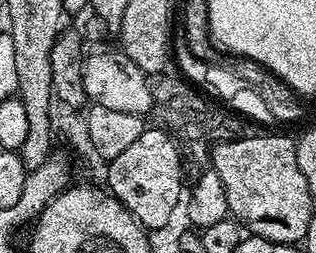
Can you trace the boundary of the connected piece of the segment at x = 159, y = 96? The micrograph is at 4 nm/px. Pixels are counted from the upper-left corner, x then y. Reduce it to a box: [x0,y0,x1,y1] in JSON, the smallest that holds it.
[151,76,265,178]

